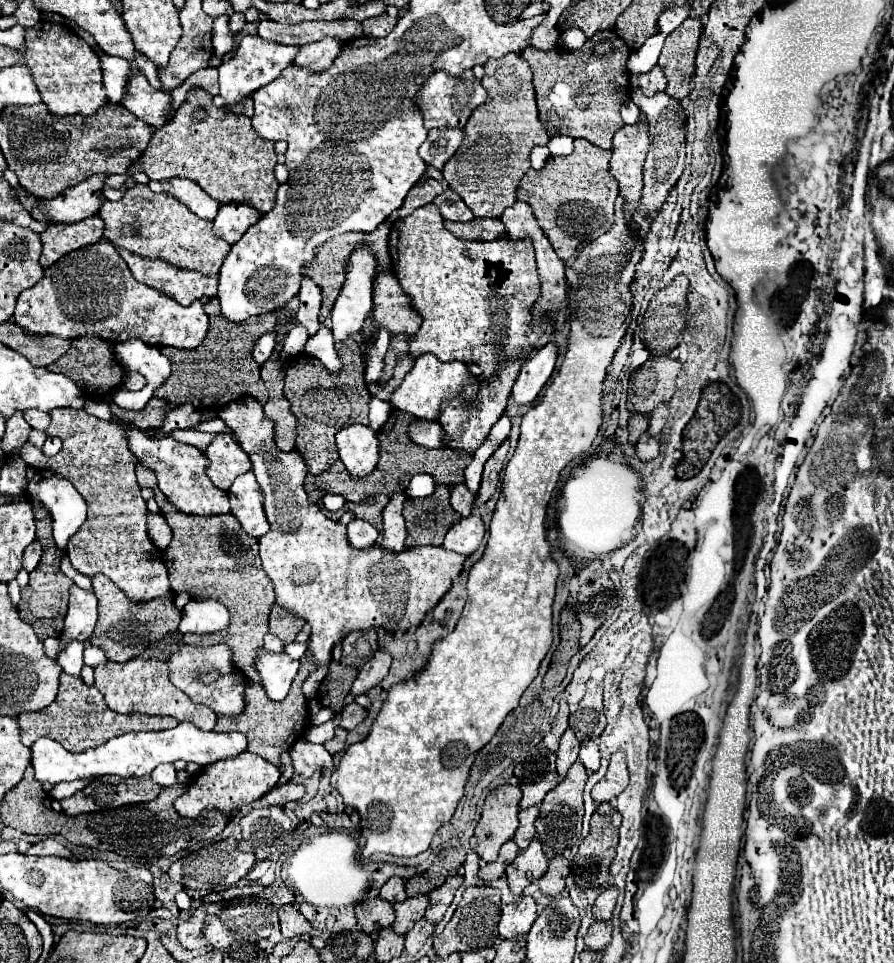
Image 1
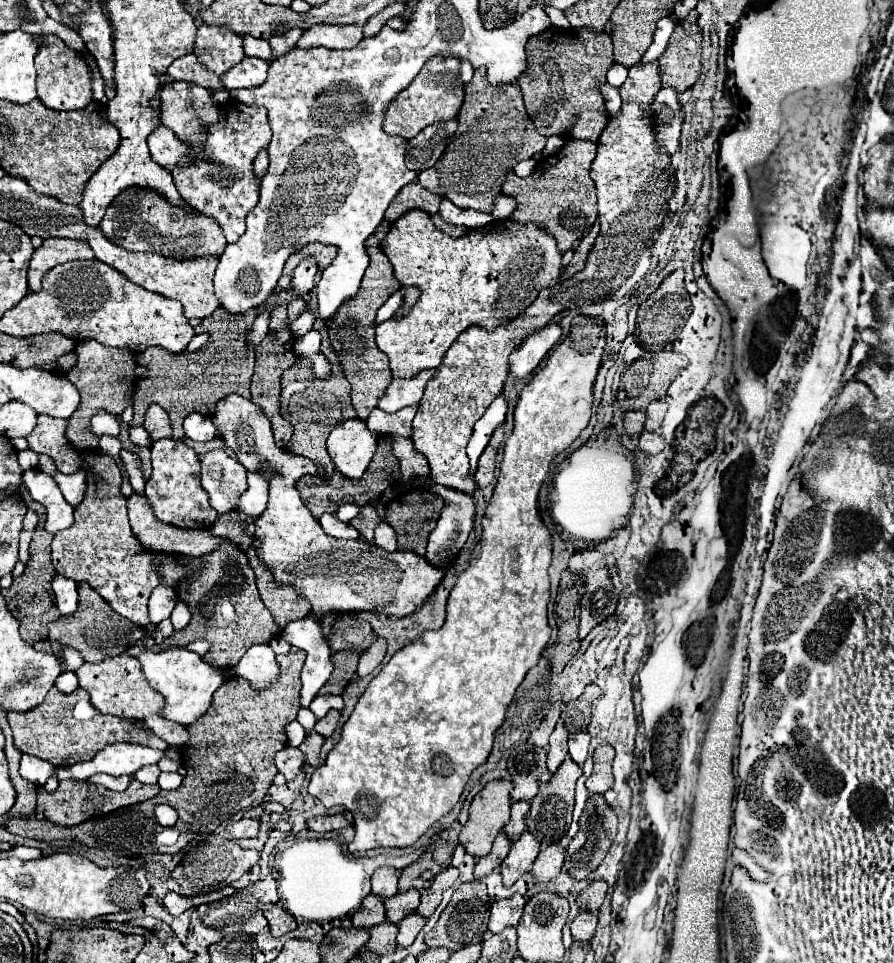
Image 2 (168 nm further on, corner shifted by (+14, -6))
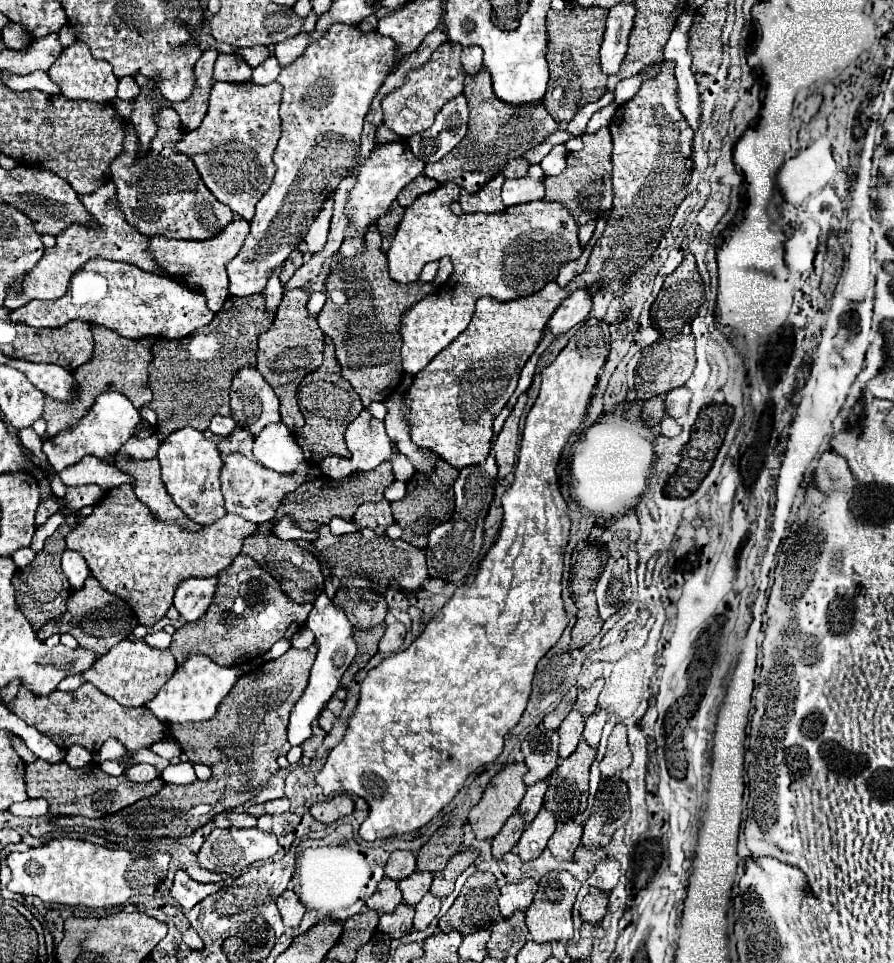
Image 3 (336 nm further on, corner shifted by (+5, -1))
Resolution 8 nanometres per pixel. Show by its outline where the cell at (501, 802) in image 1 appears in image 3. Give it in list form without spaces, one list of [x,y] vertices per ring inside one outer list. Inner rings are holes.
[[[506,764],[488,782],[488,786],[486,786],[480,802],[476,806],[472,806],[472,810],[470,810],[470,826],[472,826],[472,830],[474,830],[474,834],[476,834],[478,840],[490,840],[490,838],[494,838],[500,832],[500,828],[504,826],[504,822],[508,820],[508,816],[512,816],[516,812],[516,808],[518,808],[518,804],[520,804],[520,800],[524,796],[524,790],[526,790],[526,786],[522,782],[522,776],[526,772],[528,772],[526,764]]]

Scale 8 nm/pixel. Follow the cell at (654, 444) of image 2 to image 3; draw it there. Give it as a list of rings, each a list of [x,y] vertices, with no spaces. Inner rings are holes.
[[[666,416],[666,418],[660,422],[660,434],[662,434],[662,436],[672,438],[672,436],[678,436],[680,432],[682,432],[682,426],[680,426],[672,416]]]

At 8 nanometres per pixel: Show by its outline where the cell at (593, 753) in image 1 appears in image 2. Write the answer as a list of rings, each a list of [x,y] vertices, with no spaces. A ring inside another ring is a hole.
[[[575,733],[569,737],[569,755],[577,765],[583,765],[589,753],[589,733]]]

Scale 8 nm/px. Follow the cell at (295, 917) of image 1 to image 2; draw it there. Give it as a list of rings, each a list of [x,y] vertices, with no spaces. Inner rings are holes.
[[[265,905],[263,913],[265,913],[267,921],[269,921],[273,937],[283,937],[283,935],[287,935],[287,933],[291,933],[291,931],[297,929],[297,923],[295,923],[293,915],[287,913],[279,905]]]

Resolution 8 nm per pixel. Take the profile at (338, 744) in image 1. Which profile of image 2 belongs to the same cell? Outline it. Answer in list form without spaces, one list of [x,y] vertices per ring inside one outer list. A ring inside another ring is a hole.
[[[309,733],[307,737],[305,737],[305,741],[301,743],[301,751],[307,755],[307,763],[309,765],[313,765],[313,767],[317,767],[319,765],[319,751],[321,751],[321,745],[323,745],[323,737],[319,735],[319,733]]]

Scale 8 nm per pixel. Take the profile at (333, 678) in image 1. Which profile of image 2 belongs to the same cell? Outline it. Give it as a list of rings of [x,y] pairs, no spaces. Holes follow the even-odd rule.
[[[333,653],[333,673],[329,681],[321,687],[319,695],[341,695],[345,685],[355,677],[359,653]]]

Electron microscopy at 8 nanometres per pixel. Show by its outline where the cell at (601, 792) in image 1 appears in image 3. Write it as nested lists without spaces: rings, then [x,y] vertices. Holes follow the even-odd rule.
[[[616,724],[608,738],[608,748],[600,762],[600,772],[602,772],[602,776],[614,776],[620,770],[628,768],[630,762],[632,762],[632,752],[630,752],[628,740],[626,740],[626,726]]]

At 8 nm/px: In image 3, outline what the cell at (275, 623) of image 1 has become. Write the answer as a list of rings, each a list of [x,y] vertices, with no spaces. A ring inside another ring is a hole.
[[[260,532],[260,534],[248,536],[244,540],[242,554],[250,556],[264,570],[268,570],[282,584],[282,590],[300,604],[314,602],[318,598],[318,594],[324,592],[324,576],[322,576],[318,560],[314,560],[314,556],[310,556],[310,550],[302,548],[296,540],[286,542],[286,540],[278,540],[272,532]]]

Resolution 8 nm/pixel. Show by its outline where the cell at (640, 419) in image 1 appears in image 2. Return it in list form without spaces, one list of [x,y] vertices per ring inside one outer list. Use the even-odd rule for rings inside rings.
[[[627,411],[623,421],[625,421],[625,433],[631,433],[631,437],[637,437],[637,433],[643,431],[645,413],[643,411]]]

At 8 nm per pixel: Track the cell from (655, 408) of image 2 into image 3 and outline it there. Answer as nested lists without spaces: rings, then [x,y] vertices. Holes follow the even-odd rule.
[[[686,386],[670,390],[666,394],[666,412],[668,412],[668,416],[672,416],[672,418],[684,416],[688,412],[690,398],[692,398],[692,392]]]

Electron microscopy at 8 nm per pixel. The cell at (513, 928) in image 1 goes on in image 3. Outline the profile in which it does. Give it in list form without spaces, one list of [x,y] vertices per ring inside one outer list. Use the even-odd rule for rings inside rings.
[[[524,878],[520,882],[502,886],[500,888],[500,900],[498,900],[502,916],[510,918],[514,914],[514,910],[524,910],[526,906],[530,906],[536,888],[538,888],[538,884],[534,878]]]

